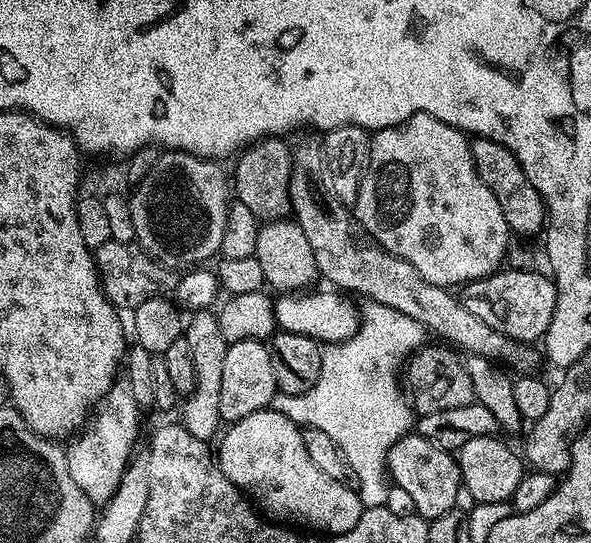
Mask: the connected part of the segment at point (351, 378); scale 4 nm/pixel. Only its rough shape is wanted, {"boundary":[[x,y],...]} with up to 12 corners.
{"boundary":[[367,300],[320,379],[270,408],[324,431],[363,506],[389,502],[386,457],[412,429],[400,384],[428,330]]}

